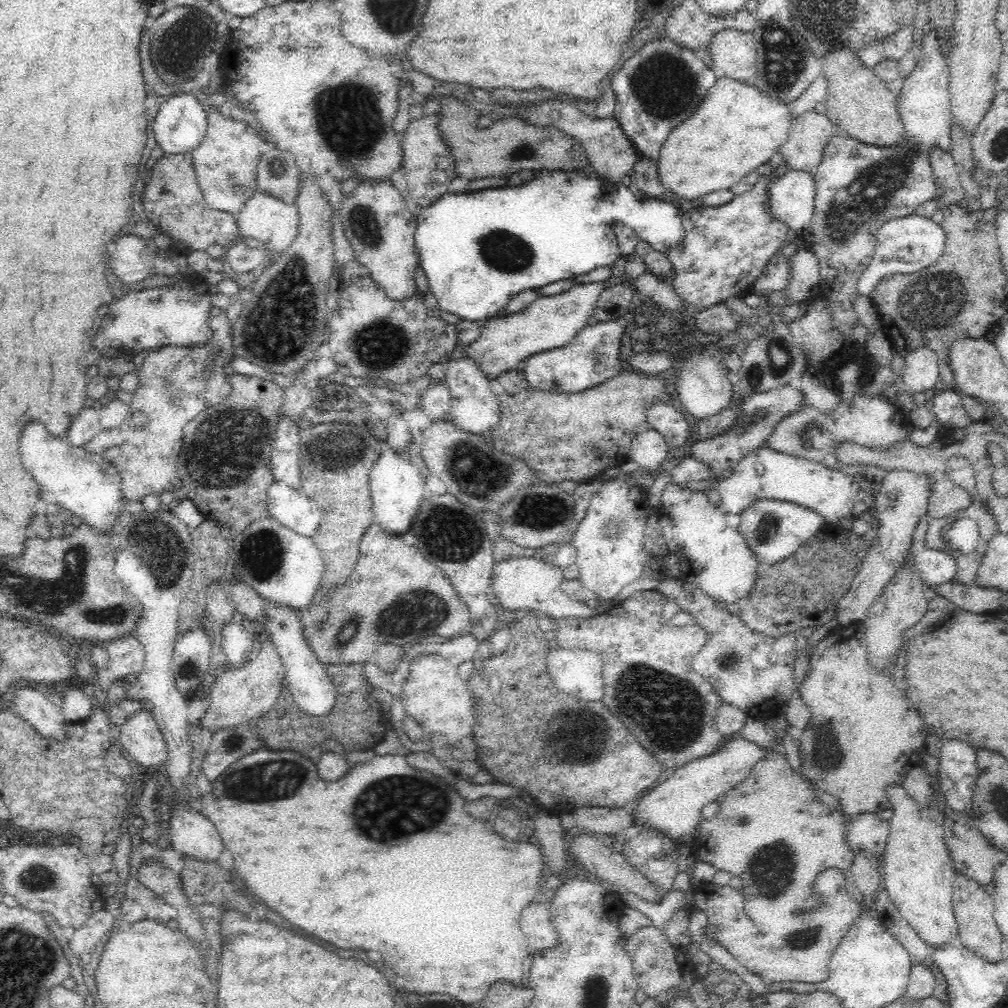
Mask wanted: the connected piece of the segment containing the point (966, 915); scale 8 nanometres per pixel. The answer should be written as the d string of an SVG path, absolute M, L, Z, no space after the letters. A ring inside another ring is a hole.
M957 874L956 878L958 878L958 880L955 879L956 892L962 892L962 898L954 898L953 910L956 910L956 912L953 913L955 914L956 922L958 922L960 942L964 944L964 948L967 951L978 955L985 962L1001 962L1005 957L1005 945L1000 935L1000 928L998 928L993 917L995 906L990 890L982 886L978 888L975 880L963 874ZM966 894L968 894L968 896L966 896Z

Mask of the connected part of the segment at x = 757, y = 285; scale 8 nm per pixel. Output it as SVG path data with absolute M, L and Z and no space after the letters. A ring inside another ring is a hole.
M776 253L760 276L754 281L752 290L756 294L769 294L771 292L785 292L790 284L791 267L787 258Z

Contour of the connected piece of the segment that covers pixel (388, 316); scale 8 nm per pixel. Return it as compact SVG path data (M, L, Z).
M356 259L351 260L340 268L336 274L340 280L338 298L338 310L330 312L327 328L330 333L327 344L331 350L332 358L337 365L337 371L344 376L356 376L367 378L370 385L375 380L384 380L390 383L406 384L413 383L424 374L429 372L433 364L446 364L459 354L457 344L457 332L454 324L445 323L438 316L427 315L426 306L422 303L421 295L410 296L400 301L388 298L385 289L372 277L368 269Z

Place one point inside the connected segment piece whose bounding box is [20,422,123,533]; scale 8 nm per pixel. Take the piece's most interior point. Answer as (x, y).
(89, 487)

